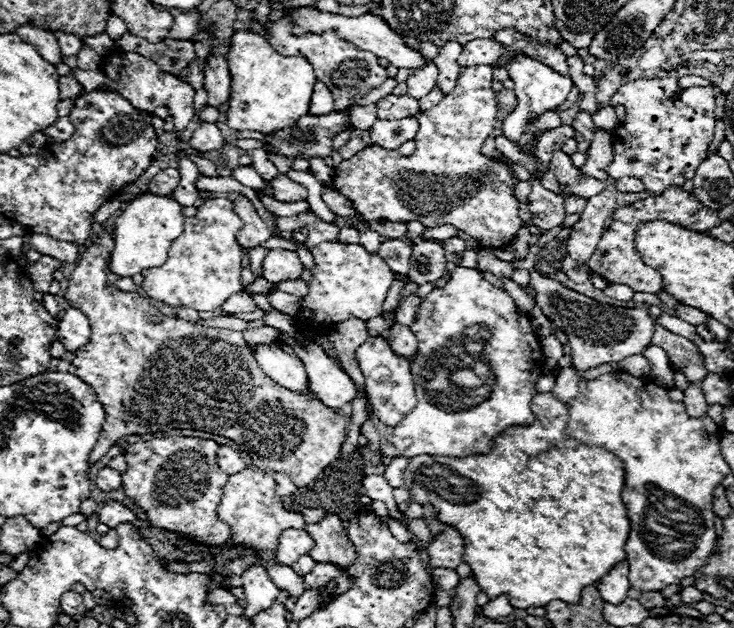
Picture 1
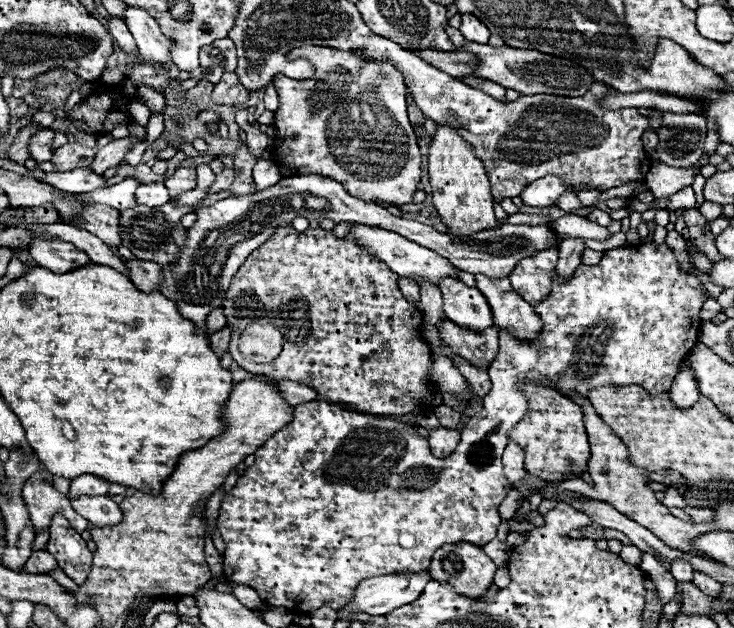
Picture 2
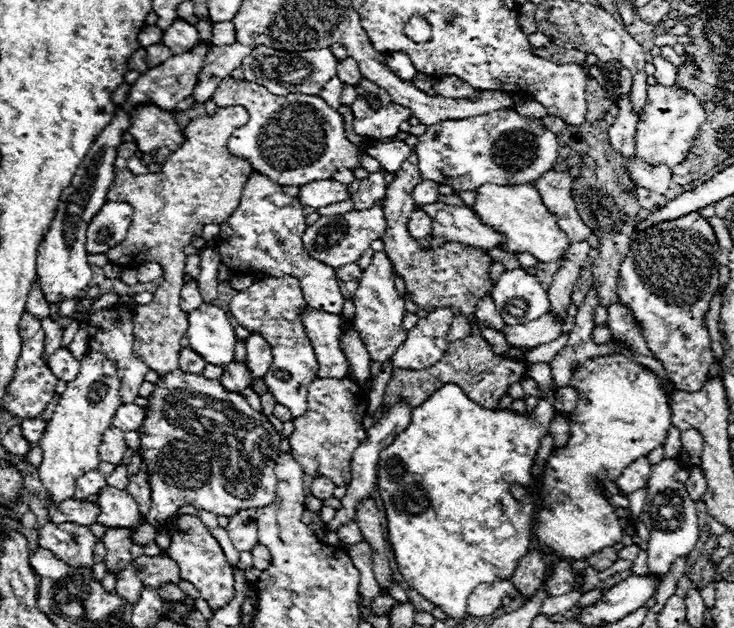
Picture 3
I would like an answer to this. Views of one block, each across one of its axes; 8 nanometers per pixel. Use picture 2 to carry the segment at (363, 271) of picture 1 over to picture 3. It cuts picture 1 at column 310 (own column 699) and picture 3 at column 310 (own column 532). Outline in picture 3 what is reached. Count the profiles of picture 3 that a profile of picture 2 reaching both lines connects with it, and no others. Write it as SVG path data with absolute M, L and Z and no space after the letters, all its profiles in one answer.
M296 276L264 278L260 282L254 282L250 288L238 292L228 304L230 316L234 316L240 326L264 336L264 340L270 342L274 360L268 374L264 376L264 384L272 398L290 410L292 418L306 412L306 390L318 374L316 354L302 324L302 312L306 310L306 306L308 304L302 296L300 280Z

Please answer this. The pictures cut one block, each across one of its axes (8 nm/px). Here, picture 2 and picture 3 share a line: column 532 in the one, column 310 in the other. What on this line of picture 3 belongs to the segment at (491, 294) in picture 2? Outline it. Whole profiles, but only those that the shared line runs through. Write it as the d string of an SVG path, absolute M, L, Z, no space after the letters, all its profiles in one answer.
M310 308L302 314L302 322L318 356L318 378L348 376L348 362L338 344L340 316Z

